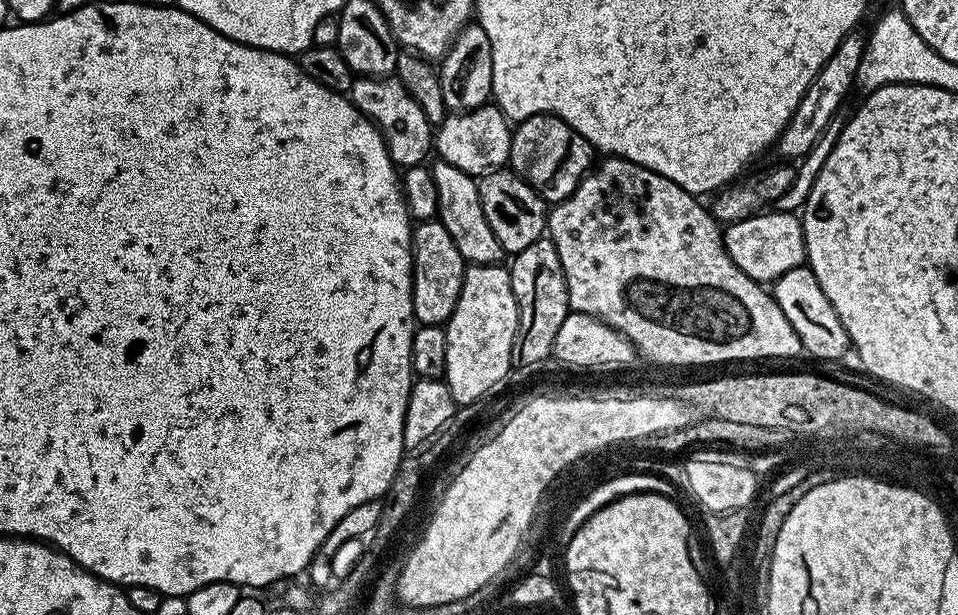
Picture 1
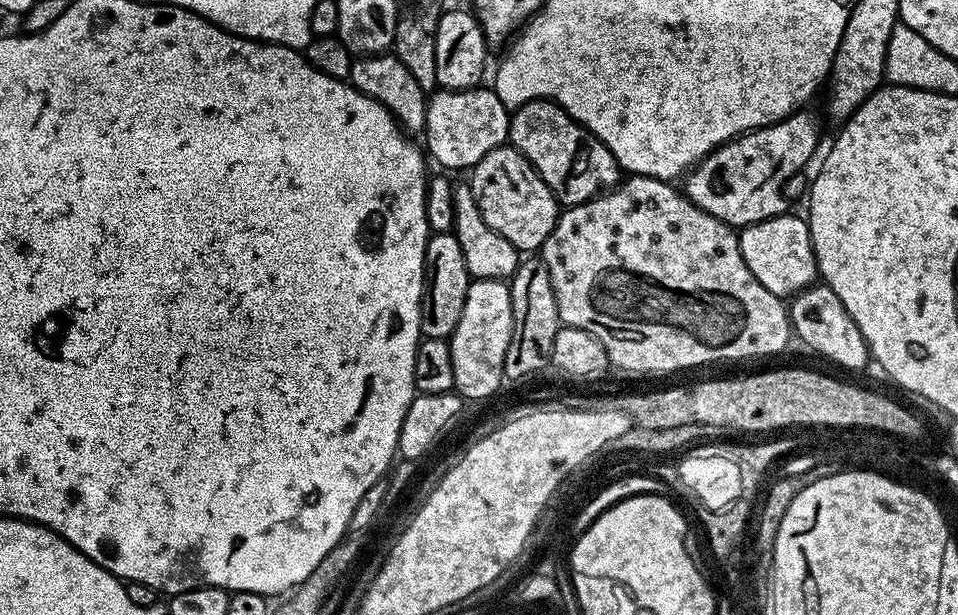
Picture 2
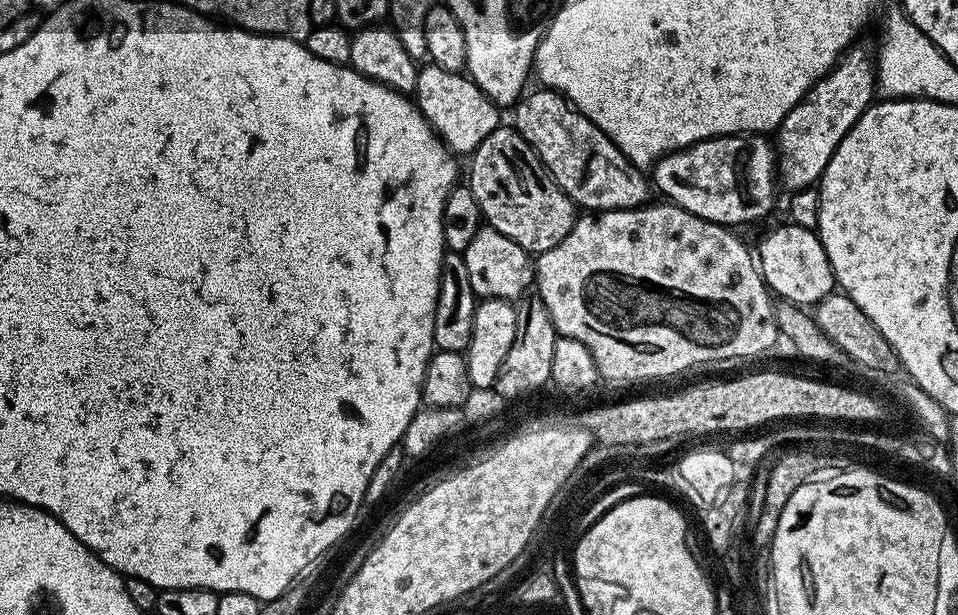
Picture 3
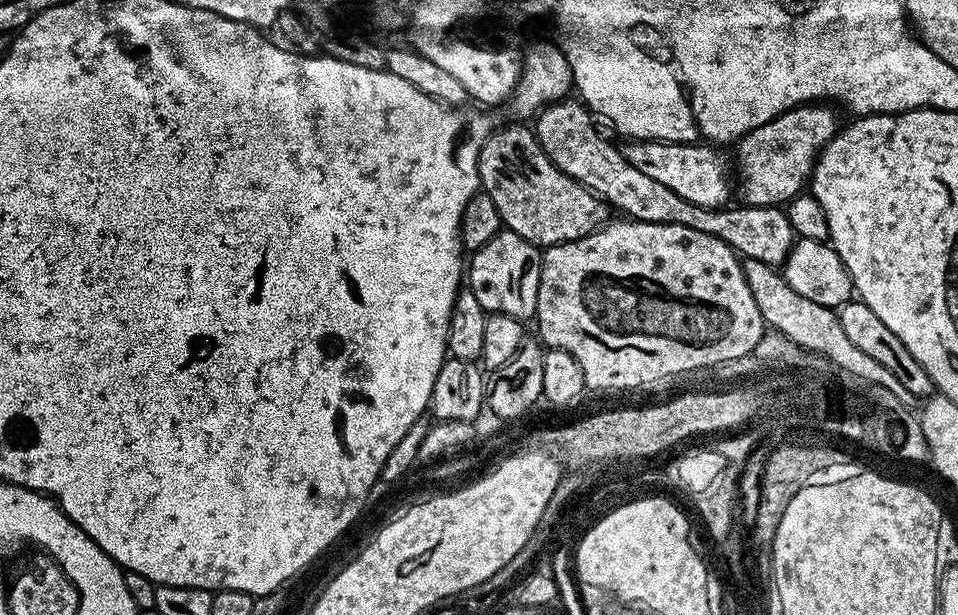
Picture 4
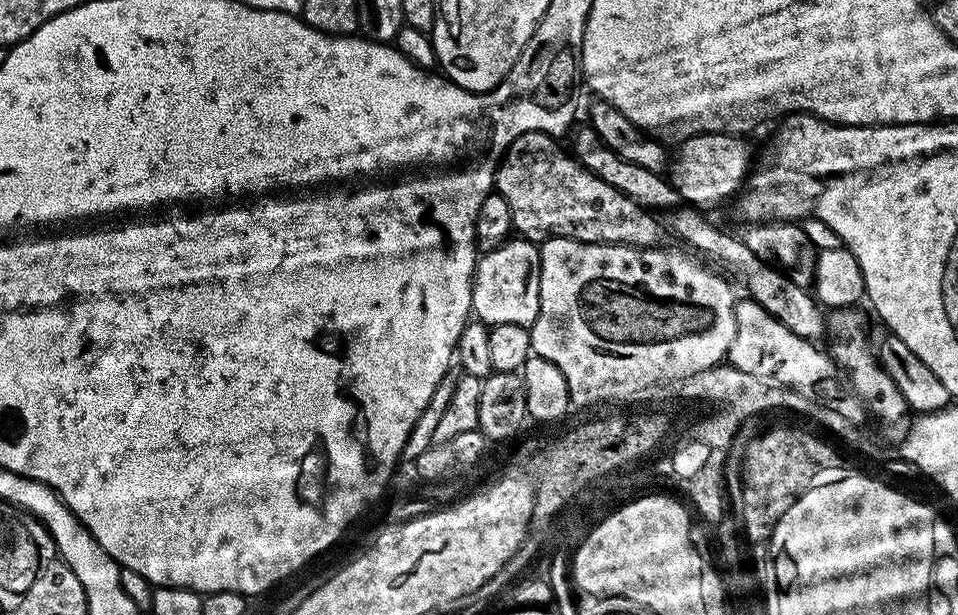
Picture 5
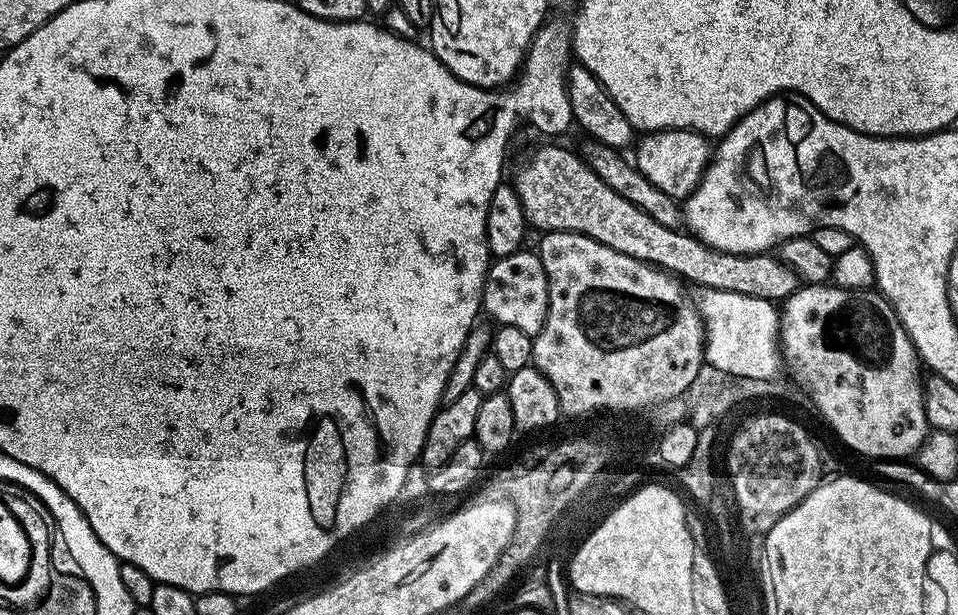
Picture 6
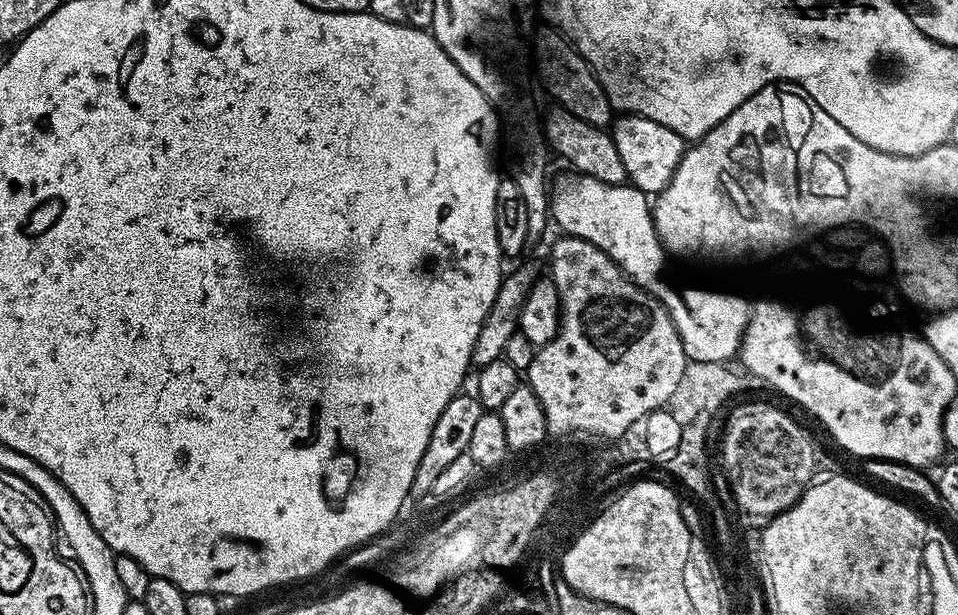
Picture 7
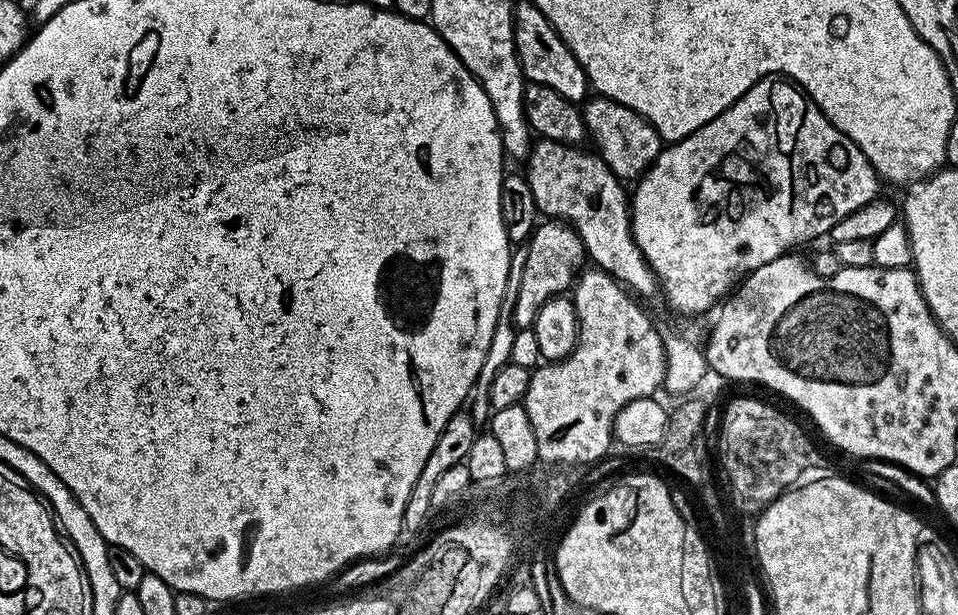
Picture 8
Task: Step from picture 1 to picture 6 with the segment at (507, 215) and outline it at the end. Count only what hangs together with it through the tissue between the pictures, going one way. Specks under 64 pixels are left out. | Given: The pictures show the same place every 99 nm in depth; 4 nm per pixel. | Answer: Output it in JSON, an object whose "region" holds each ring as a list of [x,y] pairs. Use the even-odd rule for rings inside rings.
{"region":[[[556,142],[544,143],[548,144],[542,145],[541,148],[534,149],[533,152],[529,154],[528,161],[526,161],[525,164],[517,170],[516,180],[514,179],[514,187],[516,189],[516,193],[518,194],[518,198],[522,198],[522,210],[526,214],[529,225],[531,225],[535,231],[537,228],[537,233],[577,232],[583,236],[589,236],[598,242],[602,242],[606,246],[610,246],[614,250],[618,250],[622,254],[626,254],[630,258],[645,260],[647,264],[653,265],[657,268],[662,268],[665,272],[679,278],[681,281],[687,282],[689,285],[691,285],[690,283],[696,284],[695,287],[697,289],[713,288],[714,290],[730,290],[730,294],[746,294],[750,298],[762,298],[763,300],[771,300],[773,302],[783,302],[787,300],[788,297],[797,292],[800,287],[802,287],[800,276],[798,274],[794,274],[794,270],[790,270],[790,266],[783,264],[783,262],[780,261],[779,255],[765,254],[763,252],[755,252],[754,254],[730,254],[729,252],[723,252],[717,248],[711,248],[709,244],[702,243],[697,236],[691,235],[687,231],[681,230],[679,228],[671,229],[669,226],[664,226],[661,222],[656,222],[654,218],[652,218],[650,214],[646,212],[646,210],[642,210],[638,205],[627,201],[626,198],[622,196],[622,194],[615,193],[614,190],[612,190],[610,186],[608,186],[606,182],[604,182],[602,178],[600,178],[598,174],[596,174],[594,170],[591,169],[591,166],[584,161],[583,155],[576,153],[575,156],[575,154],[572,153],[570,149],[559,148],[559,146],[556,145],[559,143]]]}

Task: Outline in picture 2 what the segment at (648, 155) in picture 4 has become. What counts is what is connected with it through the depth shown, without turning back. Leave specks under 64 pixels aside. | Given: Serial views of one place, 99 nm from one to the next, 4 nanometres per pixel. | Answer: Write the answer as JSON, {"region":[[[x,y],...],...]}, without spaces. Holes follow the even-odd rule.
{"region":[[[809,110],[793,112],[779,124],[771,124],[765,128],[753,128],[743,136],[735,136],[709,156],[704,157],[695,168],[687,173],[682,184],[682,191],[694,206],[706,210],[714,218],[726,222],[737,230],[747,228],[749,224],[757,224],[769,220],[772,216],[781,215],[785,211],[784,184],[794,174],[807,169],[808,159],[816,152],[816,143],[820,140],[820,124],[816,116]]]}

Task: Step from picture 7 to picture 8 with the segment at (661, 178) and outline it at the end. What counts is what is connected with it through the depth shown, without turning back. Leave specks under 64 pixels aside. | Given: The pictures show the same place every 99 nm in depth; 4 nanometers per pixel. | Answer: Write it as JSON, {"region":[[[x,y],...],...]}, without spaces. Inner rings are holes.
{"region":[[[596,94],[585,99],[582,111],[588,136],[596,143],[595,151],[606,162],[608,169],[622,182],[639,180],[660,153],[662,141],[658,130],[654,130],[654,126],[646,118],[608,96]]]}

